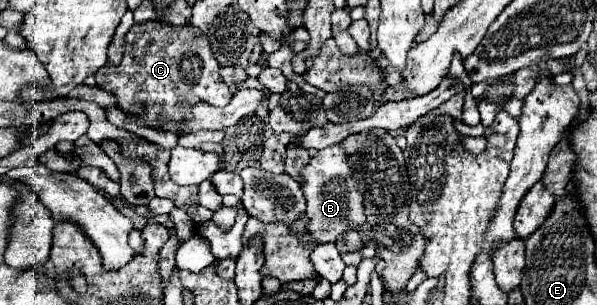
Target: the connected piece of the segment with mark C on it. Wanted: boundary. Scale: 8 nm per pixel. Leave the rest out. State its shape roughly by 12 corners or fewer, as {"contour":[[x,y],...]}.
{"contour":[[134,24],[94,76],[146,126],[226,106],[196,26]]}

